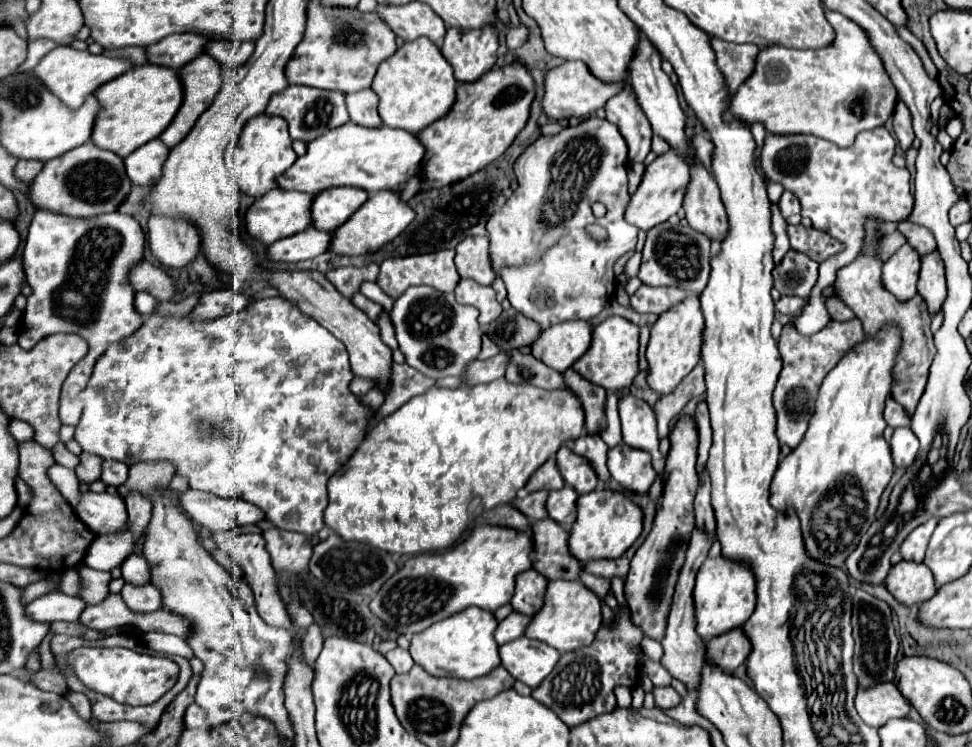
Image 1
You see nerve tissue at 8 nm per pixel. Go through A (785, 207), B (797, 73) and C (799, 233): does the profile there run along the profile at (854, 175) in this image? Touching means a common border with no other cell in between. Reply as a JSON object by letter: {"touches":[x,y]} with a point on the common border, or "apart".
{"A":{"touches":[796,198]},"B":{"touches":[825,138]},"C":{"touches":[833,237]}}

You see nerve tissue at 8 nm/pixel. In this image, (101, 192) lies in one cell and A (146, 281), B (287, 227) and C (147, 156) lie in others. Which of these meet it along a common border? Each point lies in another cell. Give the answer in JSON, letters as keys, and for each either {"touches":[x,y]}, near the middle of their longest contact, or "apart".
{"A":"apart","B":"apart","C":{"touches":[126,172]}}

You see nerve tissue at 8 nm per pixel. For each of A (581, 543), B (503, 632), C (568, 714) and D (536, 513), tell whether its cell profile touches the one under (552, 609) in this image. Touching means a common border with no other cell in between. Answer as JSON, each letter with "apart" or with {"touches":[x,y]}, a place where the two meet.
{"A":"apart","B":{"touches":[527,625]},"C":{"touches":[584,645]},"D":"apart"}

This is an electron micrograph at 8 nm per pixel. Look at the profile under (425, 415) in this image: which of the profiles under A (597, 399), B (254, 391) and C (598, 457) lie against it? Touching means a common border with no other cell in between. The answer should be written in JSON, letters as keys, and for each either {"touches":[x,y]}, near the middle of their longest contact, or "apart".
{"A":{"touches":[581,405]},"B":{"touches":[334,473]},"C":{"touches":[575,438]}}

